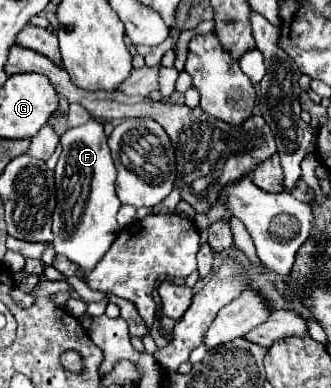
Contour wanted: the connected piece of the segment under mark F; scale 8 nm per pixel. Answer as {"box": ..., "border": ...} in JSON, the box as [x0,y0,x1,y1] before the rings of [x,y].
{"box":[53,120,121,272],"border":[[[89,120],[83,126],[67,130],[61,136],[63,152],[55,166],[55,188],[57,188],[57,206],[53,212],[53,230],[55,230],[55,252],[67,256],[69,260],[81,266],[81,272],[91,270],[103,254],[109,250],[119,224],[115,214],[121,208],[121,202],[115,194],[117,170],[107,146],[107,136],[99,120]]]}

